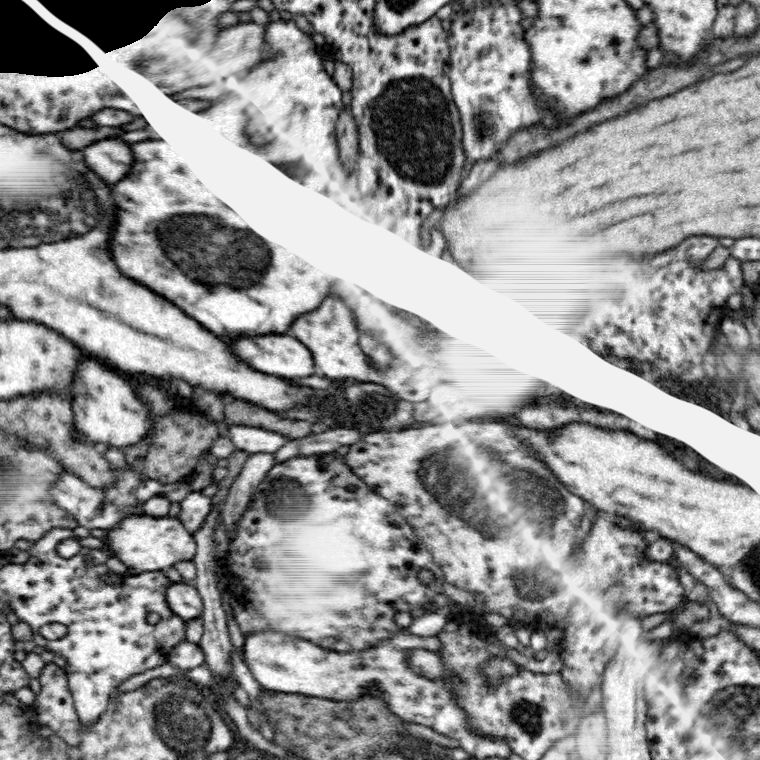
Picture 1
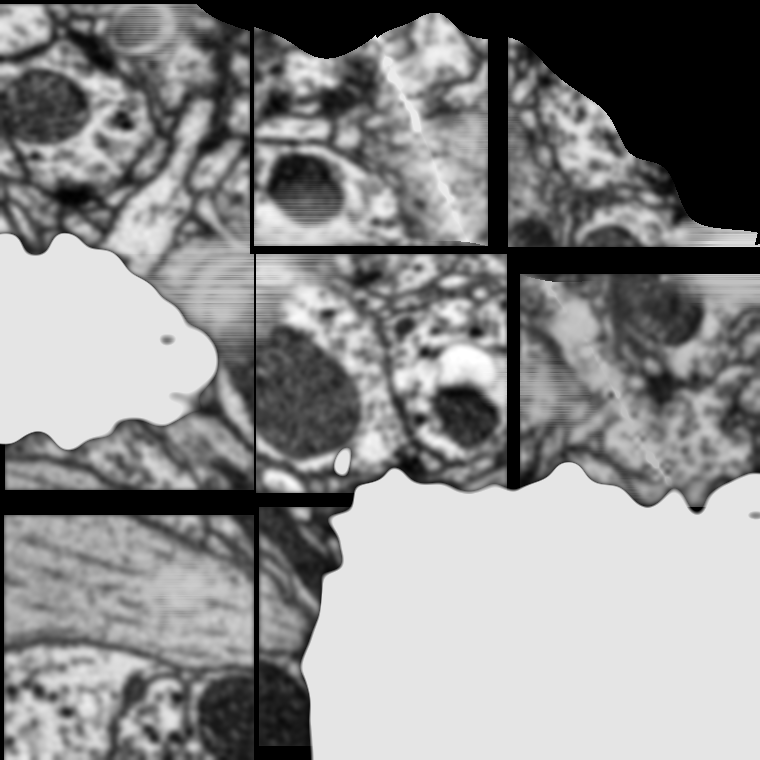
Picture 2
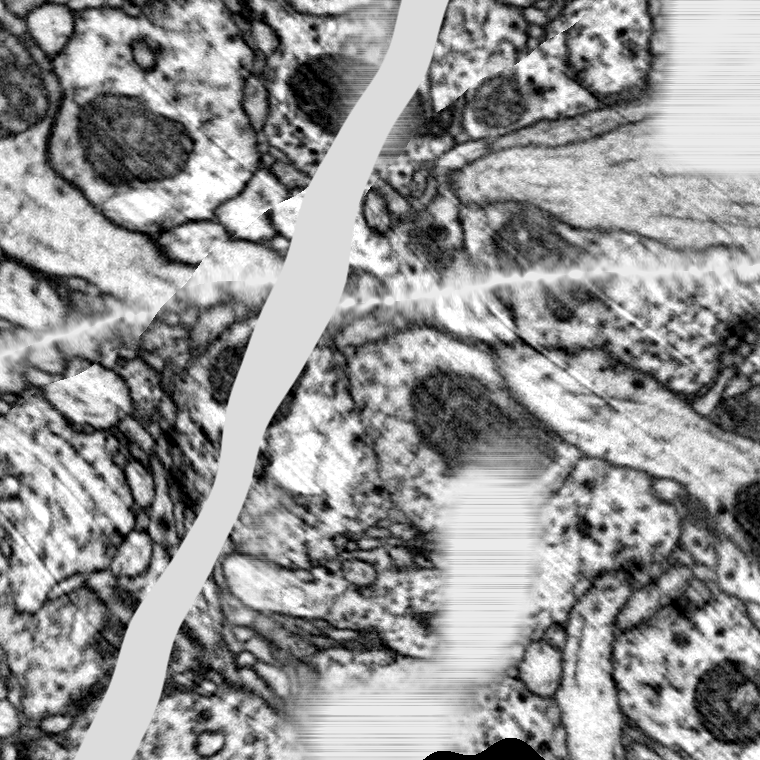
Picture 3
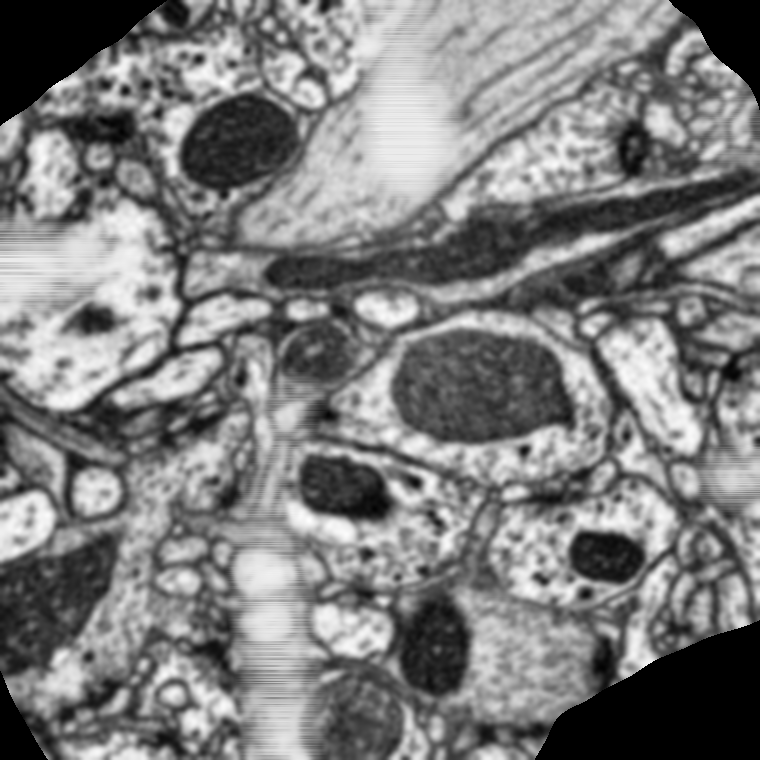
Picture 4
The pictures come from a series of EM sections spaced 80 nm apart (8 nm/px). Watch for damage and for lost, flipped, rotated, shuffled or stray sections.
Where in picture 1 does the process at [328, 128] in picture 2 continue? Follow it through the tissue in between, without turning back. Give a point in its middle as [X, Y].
[559, 755]

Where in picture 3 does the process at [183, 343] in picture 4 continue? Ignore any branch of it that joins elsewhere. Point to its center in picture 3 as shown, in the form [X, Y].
[408, 260]

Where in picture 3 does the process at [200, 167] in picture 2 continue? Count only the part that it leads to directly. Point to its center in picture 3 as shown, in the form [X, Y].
[540, 672]

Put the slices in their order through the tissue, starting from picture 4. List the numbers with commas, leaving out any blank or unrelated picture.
4, 2, 1, 3

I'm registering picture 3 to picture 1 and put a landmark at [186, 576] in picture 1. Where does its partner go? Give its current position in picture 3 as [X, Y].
[136, 443]

